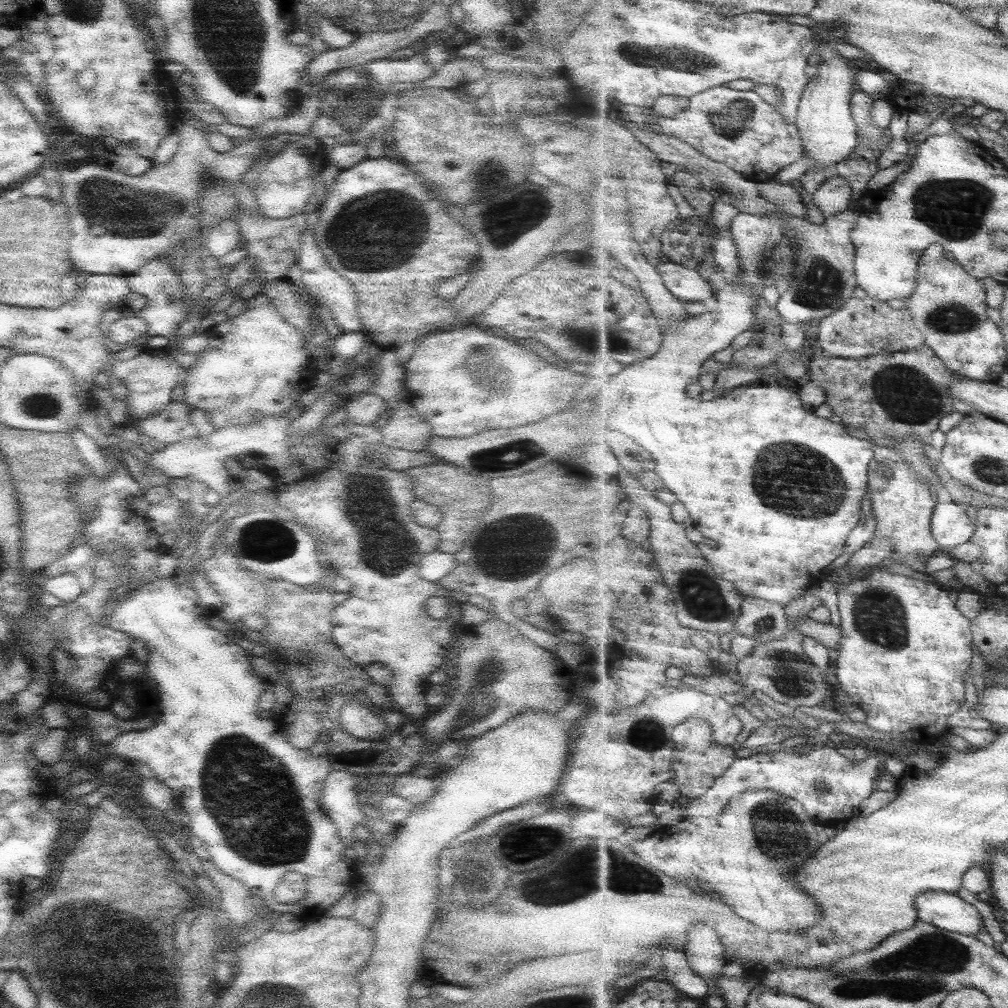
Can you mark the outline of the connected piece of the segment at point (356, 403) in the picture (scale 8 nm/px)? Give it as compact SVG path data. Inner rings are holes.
M370 392L359 396L356 400L348 401L344 408L347 412L346 419L348 421L364 426L373 425L388 409L386 400Z

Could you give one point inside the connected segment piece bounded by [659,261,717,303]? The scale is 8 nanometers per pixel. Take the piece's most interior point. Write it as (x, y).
(689, 285)

